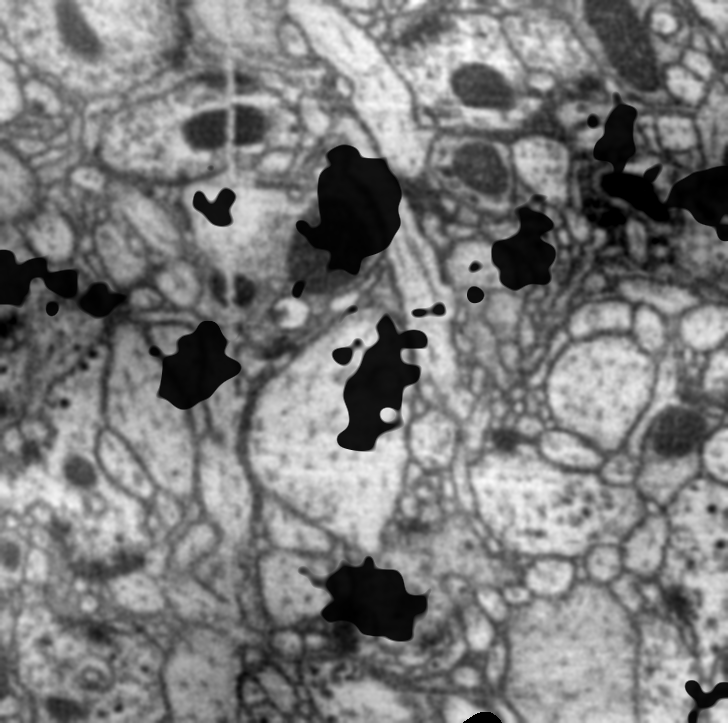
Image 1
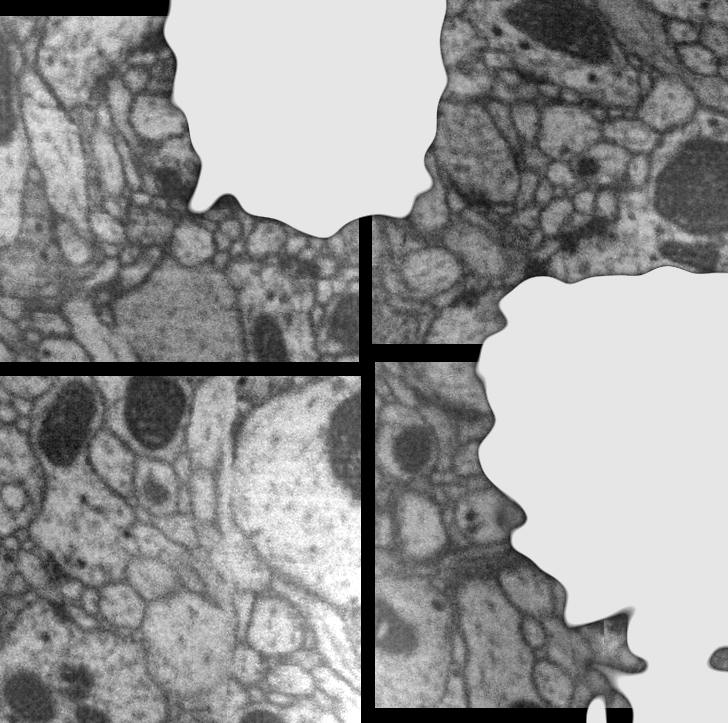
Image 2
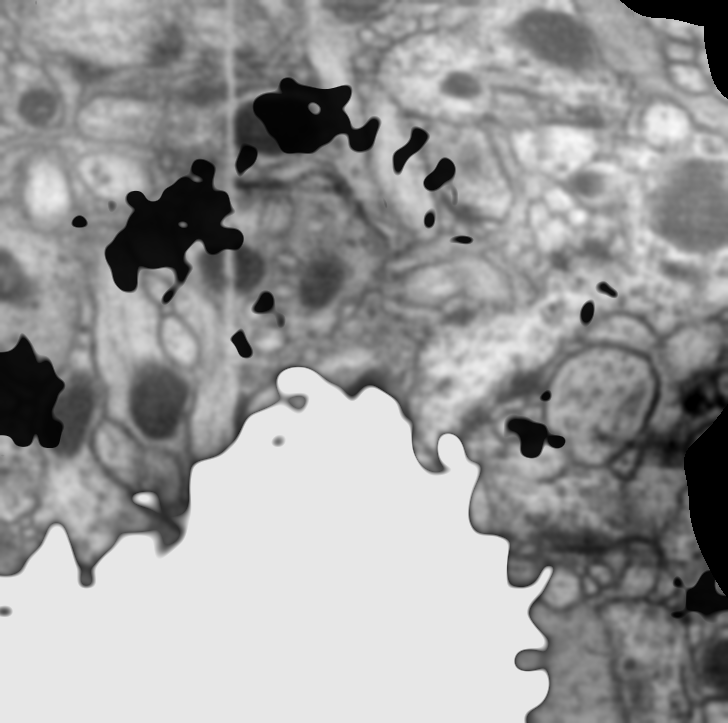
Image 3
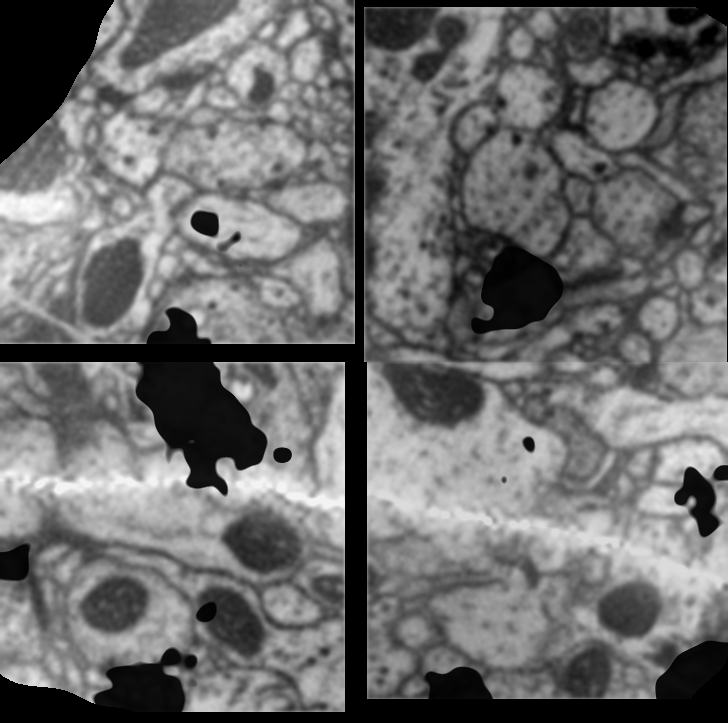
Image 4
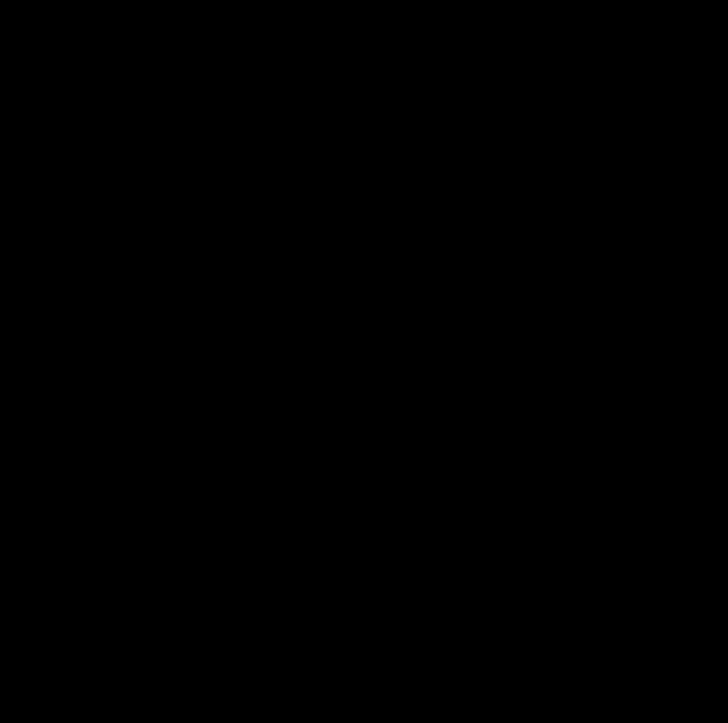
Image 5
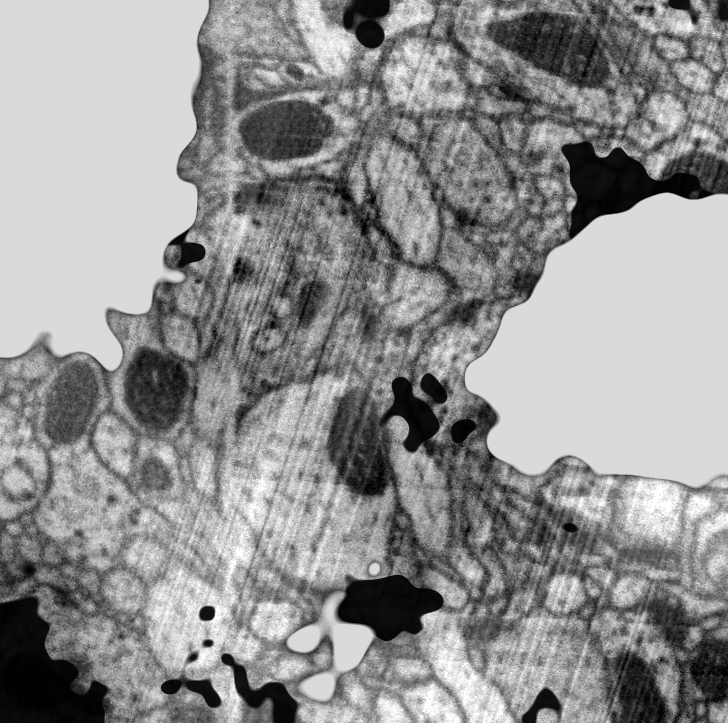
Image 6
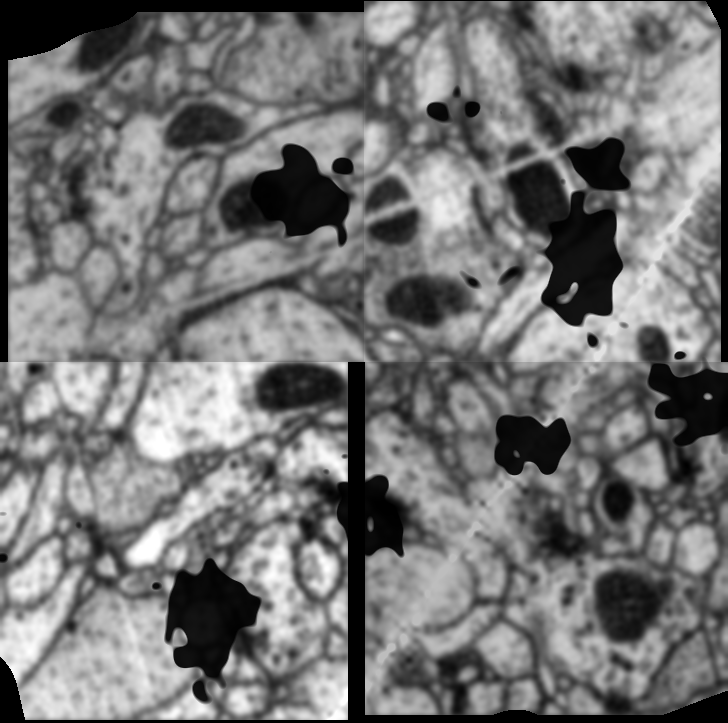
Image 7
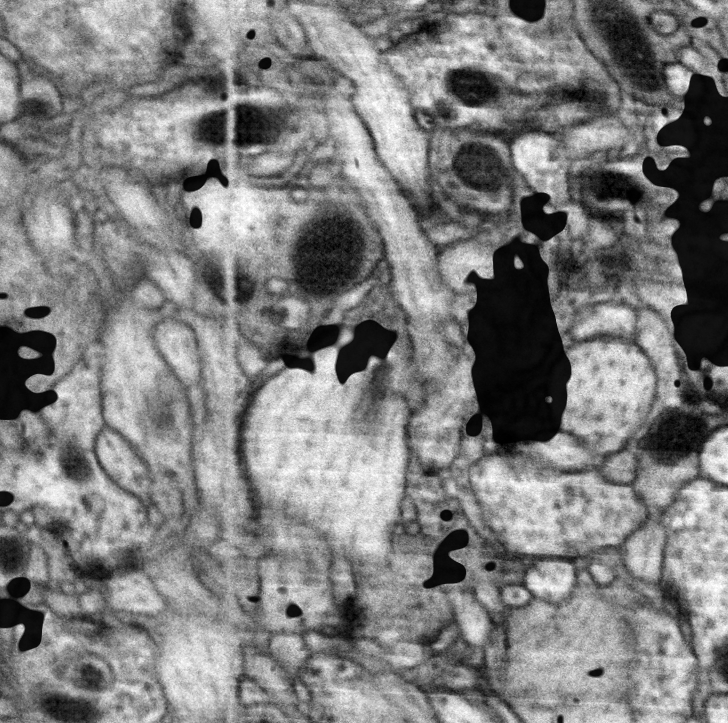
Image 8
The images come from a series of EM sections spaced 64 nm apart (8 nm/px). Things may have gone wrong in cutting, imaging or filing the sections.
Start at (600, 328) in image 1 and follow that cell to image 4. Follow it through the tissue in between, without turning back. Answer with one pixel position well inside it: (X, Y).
(475, 124)

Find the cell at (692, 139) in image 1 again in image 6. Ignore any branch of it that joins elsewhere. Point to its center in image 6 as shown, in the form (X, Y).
(666, 112)

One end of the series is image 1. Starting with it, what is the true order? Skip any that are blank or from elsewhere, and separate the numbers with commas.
1, 8, 7, 3, 2, 6, 4

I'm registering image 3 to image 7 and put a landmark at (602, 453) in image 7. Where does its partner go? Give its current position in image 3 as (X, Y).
(547, 182)

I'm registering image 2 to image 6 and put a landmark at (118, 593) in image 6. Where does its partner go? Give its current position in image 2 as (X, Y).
(115, 607)

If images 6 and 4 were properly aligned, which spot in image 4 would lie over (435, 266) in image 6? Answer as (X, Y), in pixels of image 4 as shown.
(301, 231)

